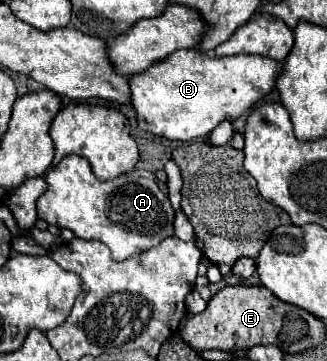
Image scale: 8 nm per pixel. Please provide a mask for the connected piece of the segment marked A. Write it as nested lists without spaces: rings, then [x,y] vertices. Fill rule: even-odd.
[[[65,158],[59,166],[51,168],[45,178],[49,188],[37,202],[39,218],[47,224],[73,230],[77,238],[107,244],[115,260],[139,256],[173,236],[175,210],[169,204],[165,184],[155,182],[139,170],[99,182],[85,158]]]

